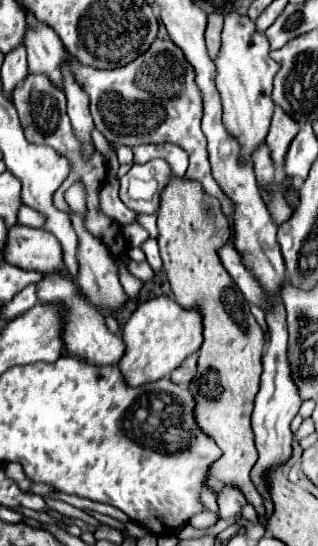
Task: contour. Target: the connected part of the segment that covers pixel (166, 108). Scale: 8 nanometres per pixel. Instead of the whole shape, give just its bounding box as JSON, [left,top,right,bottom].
[66,38,232,218]

